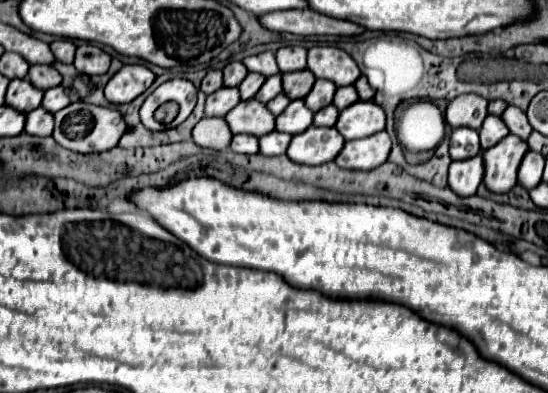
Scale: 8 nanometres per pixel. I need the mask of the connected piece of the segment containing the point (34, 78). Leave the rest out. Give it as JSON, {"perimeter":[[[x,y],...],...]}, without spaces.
{"perimeter":[[[32,65],[28,71],[28,79],[34,87],[38,87],[42,91],[58,87],[62,83],[60,73],[52,65]]]}

